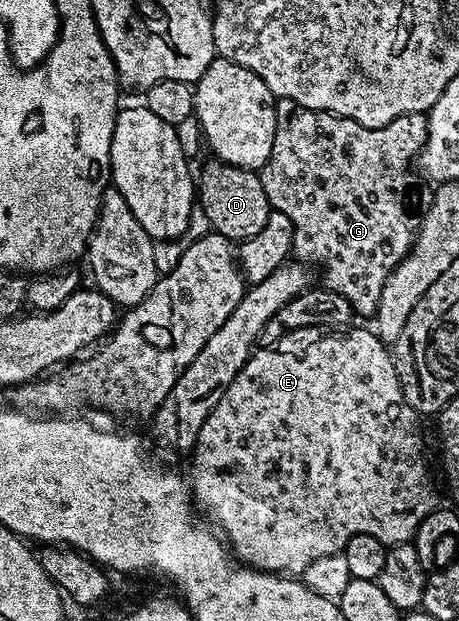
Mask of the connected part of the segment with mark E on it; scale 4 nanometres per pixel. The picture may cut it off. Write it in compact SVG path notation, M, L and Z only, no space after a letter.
M350 329L341 330L341 335L324 333L321 339L306 344L301 351L278 351L280 349L275 346L261 346L253 350L238 377L230 381L230 389L222 393L222 401L218 401L210 417L206 417L196 438L196 445L190 452L190 494L199 514L209 524L219 528L223 538L230 544L233 556L243 566L252 567L255 571L303 573L310 564L318 561L318 557L343 552L348 539L355 535L373 535L379 543L385 545L412 543L425 517L431 511L437 510L436 487L432 484L431 473L428 472L428 459L424 456L424 435L420 432L422 419L402 393L389 344L382 342L376 336L375 330L348 330Z

